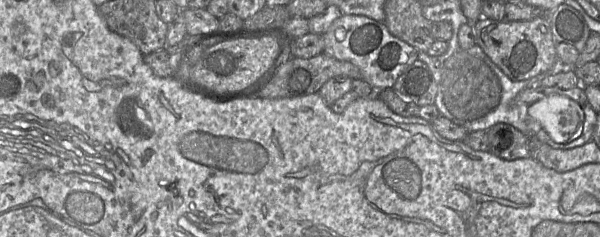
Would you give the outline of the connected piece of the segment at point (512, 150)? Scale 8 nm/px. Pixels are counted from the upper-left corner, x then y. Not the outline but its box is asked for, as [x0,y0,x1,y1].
[487,123,531,160]

